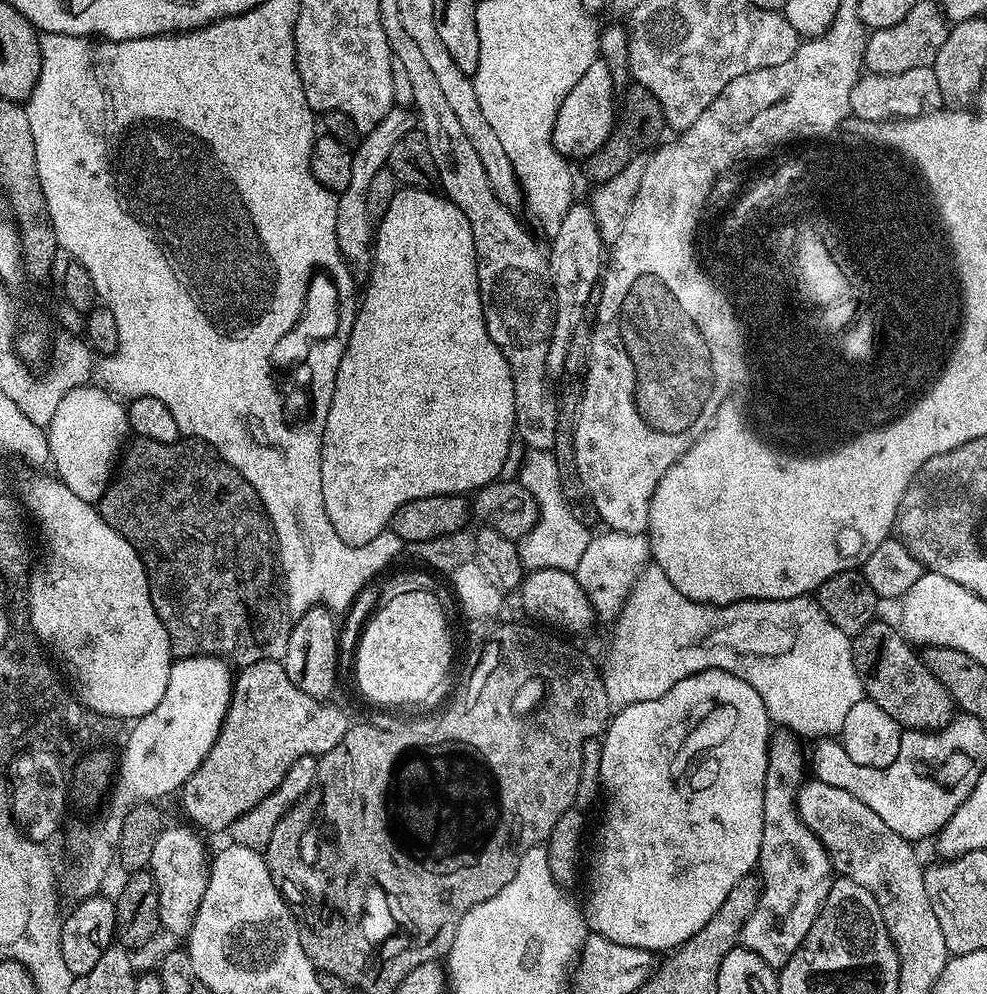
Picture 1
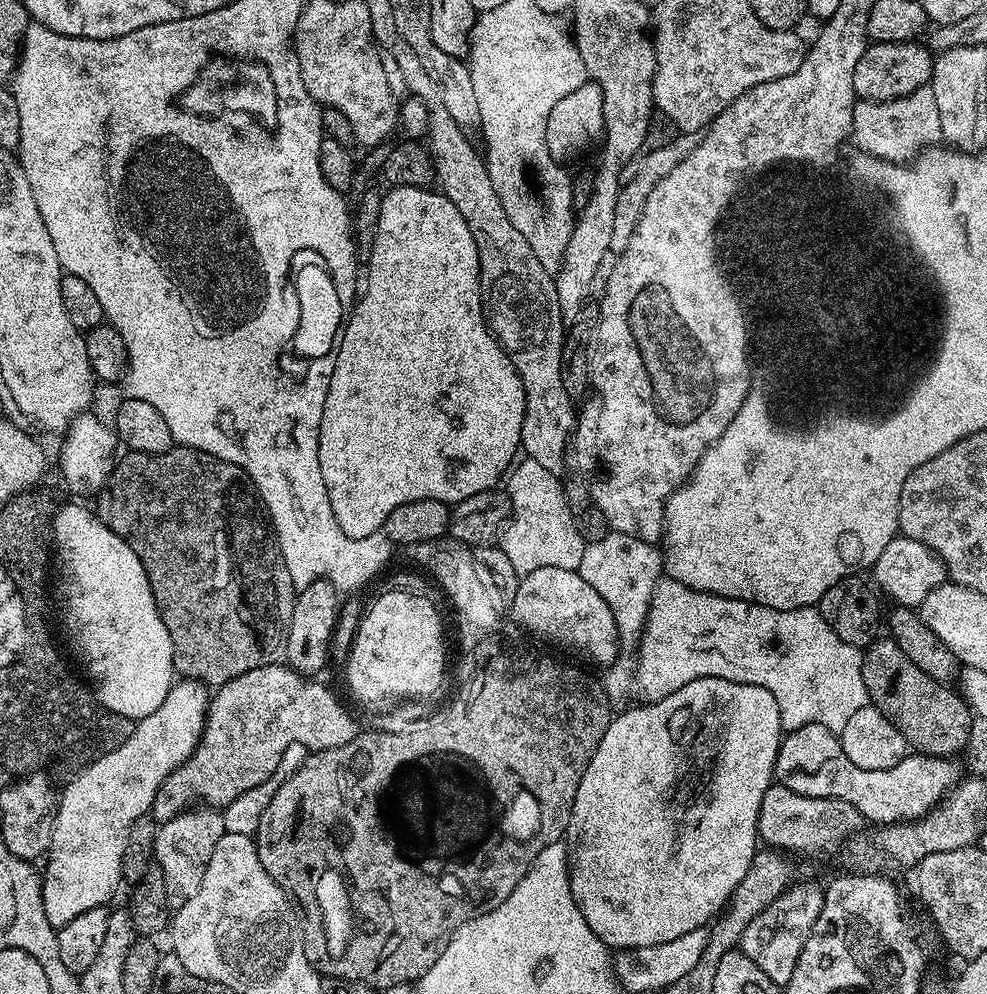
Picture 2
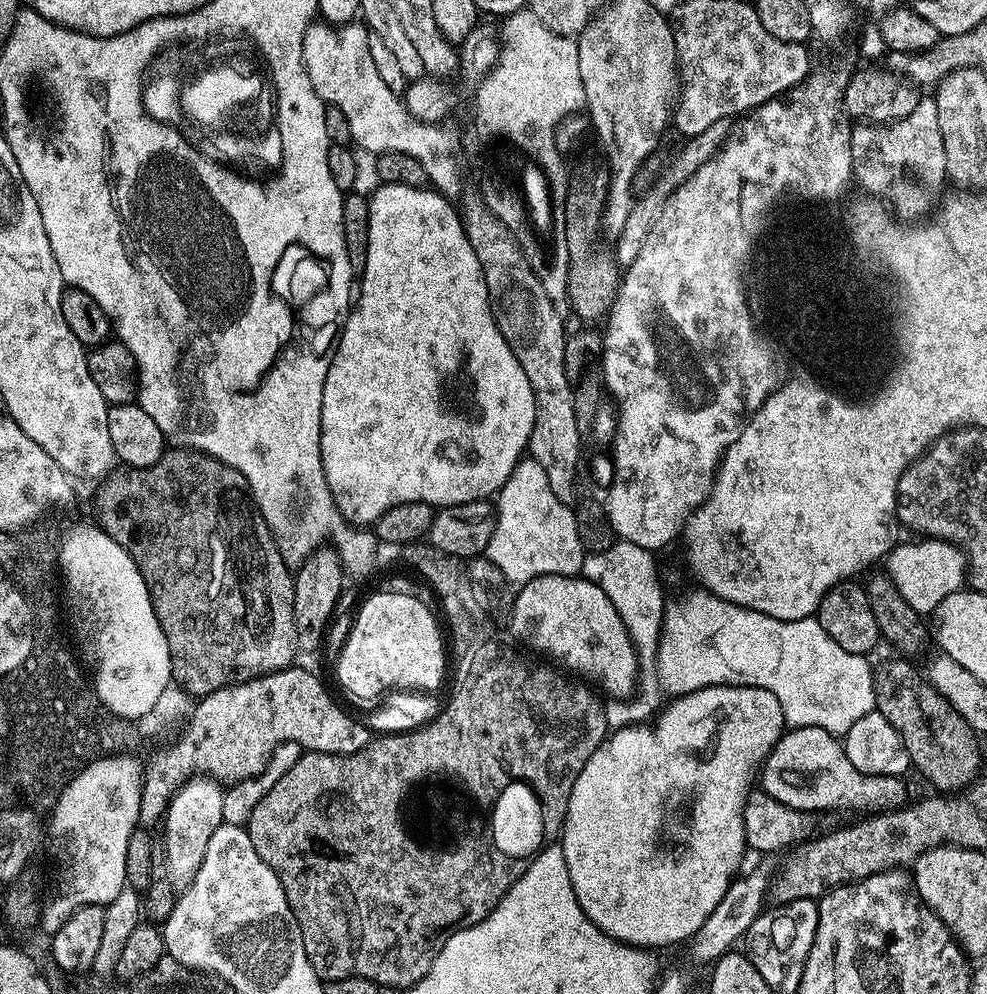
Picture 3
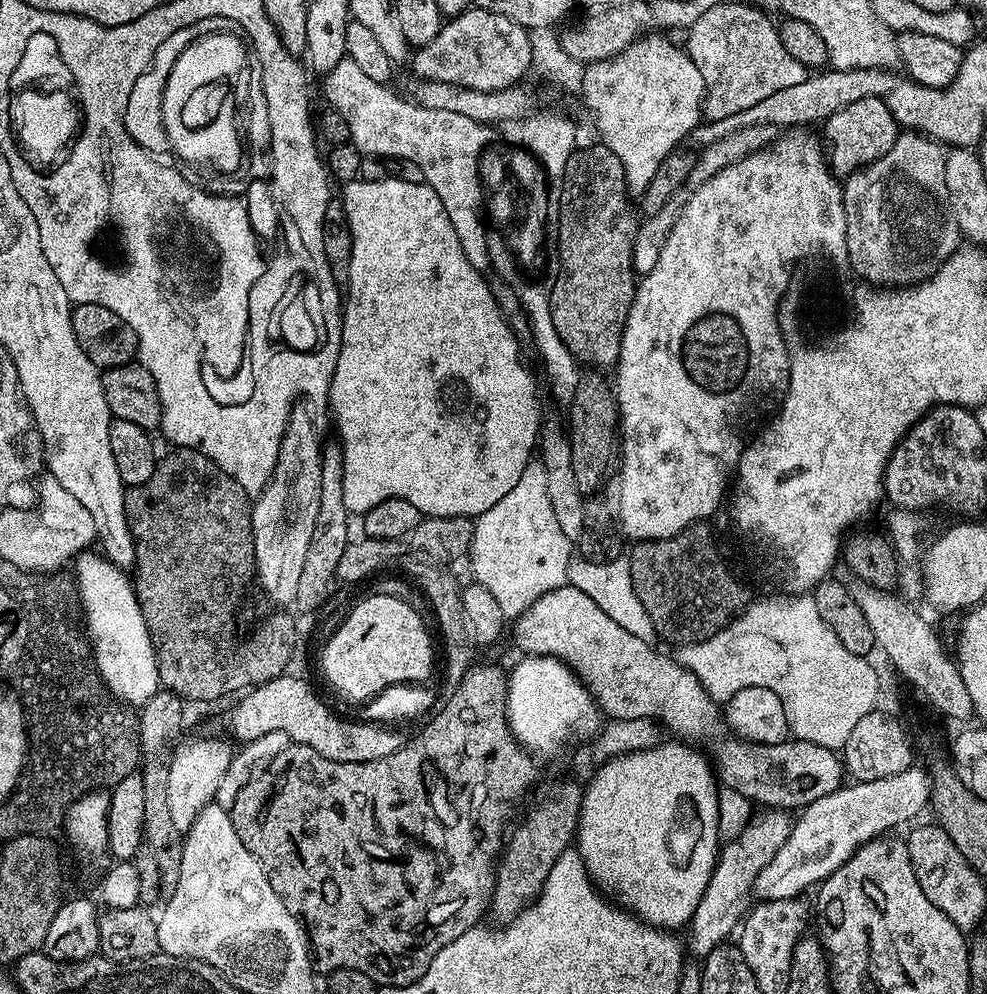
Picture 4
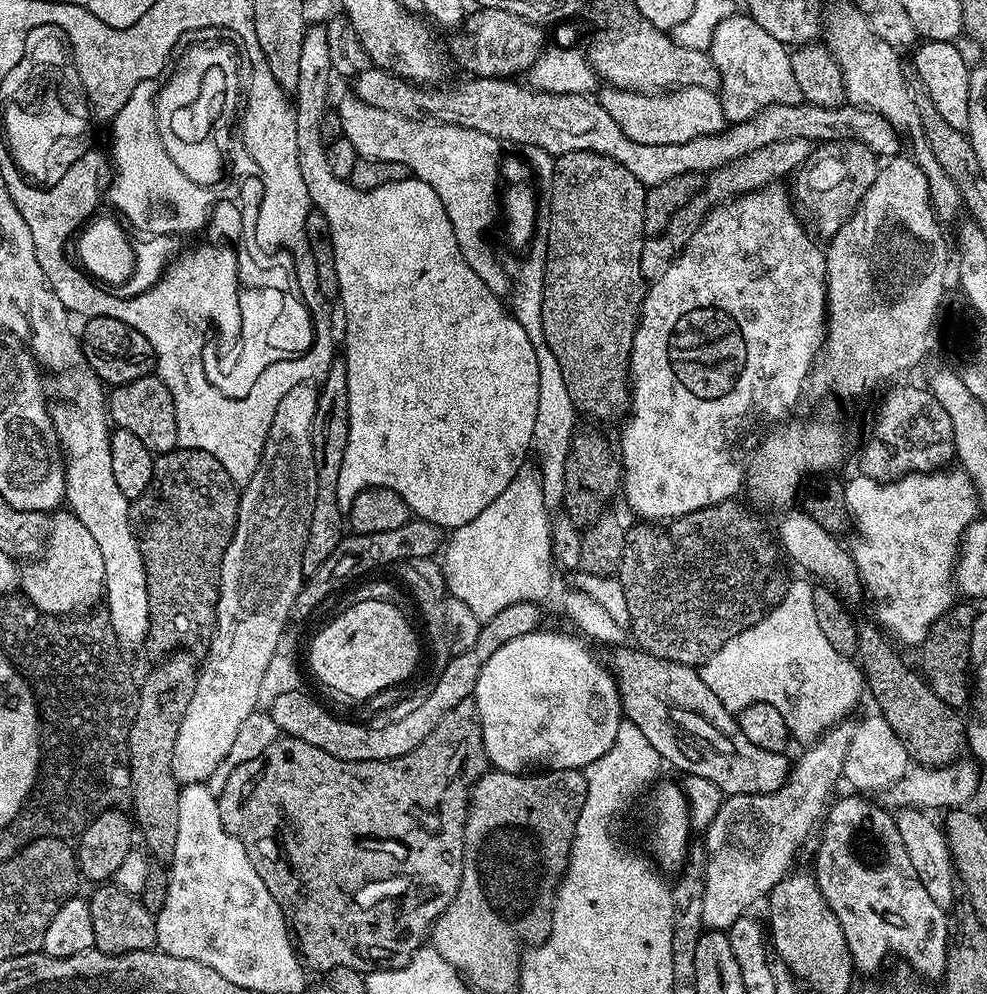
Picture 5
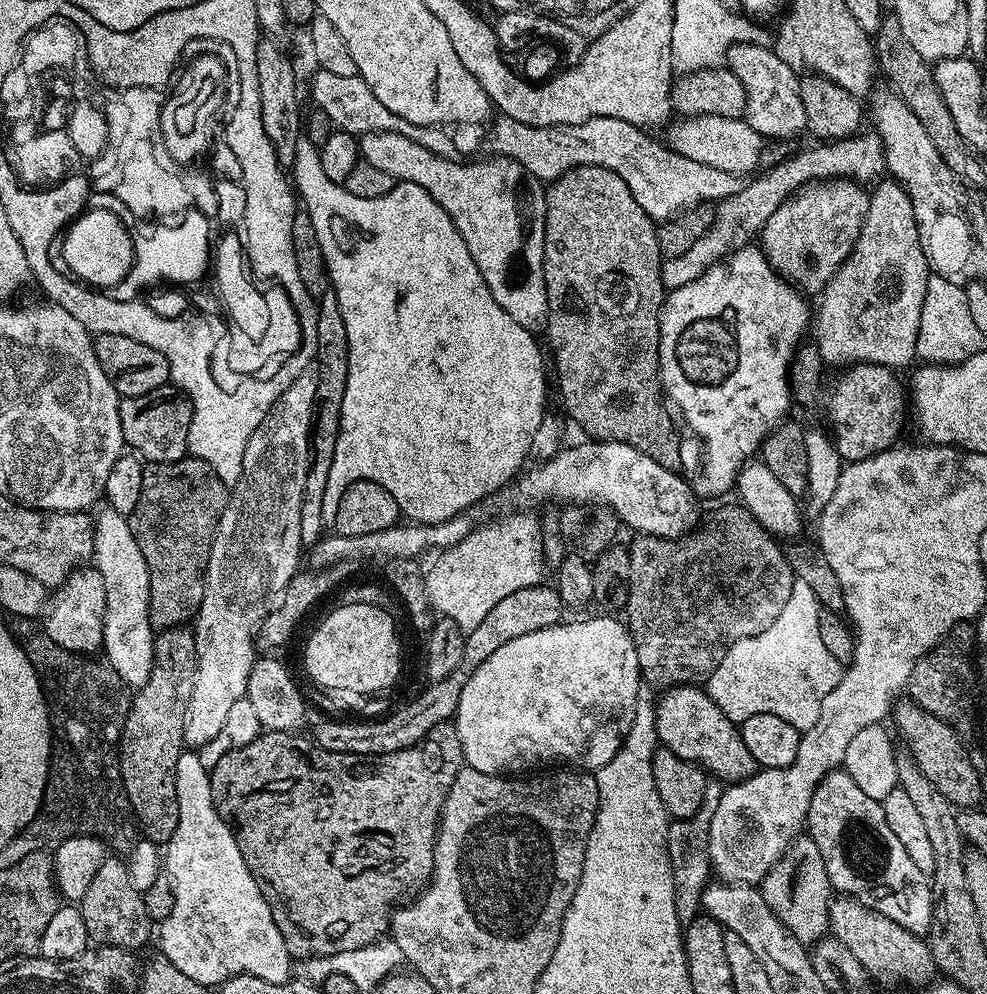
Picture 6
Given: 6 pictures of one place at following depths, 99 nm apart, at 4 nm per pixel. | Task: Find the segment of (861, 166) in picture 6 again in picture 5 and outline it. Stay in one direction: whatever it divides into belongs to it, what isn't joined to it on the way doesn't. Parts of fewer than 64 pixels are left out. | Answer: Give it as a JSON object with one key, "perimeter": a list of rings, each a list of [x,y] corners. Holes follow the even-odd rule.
{"perimeter":[[[794,138],[793,140],[774,142],[765,148],[754,150],[735,166],[717,167],[711,173],[713,176],[707,177],[702,194],[695,196],[684,208],[676,212],[668,231],[658,237],[645,239],[642,246],[642,274],[645,281],[651,282],[662,278],[662,274],[666,274],[666,270],[676,259],[682,245],[699,230],[701,222],[710,211],[710,205],[719,205],[721,202],[727,202],[745,192],[752,192],[755,188],[762,188],[773,183],[780,178],[776,176],[782,175],[783,172],[790,171],[789,173],[791,173],[797,166],[807,165],[808,161],[812,159],[813,151],[813,141],[806,138]]]}

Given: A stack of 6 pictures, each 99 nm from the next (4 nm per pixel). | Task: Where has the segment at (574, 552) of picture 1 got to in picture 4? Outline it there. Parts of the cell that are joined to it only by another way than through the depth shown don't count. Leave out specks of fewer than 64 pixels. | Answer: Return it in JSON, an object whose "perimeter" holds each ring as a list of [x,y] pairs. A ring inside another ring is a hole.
{"perimeter":[[[539,459],[529,460],[511,490],[490,510],[475,517],[471,532],[467,555],[472,558],[475,583],[494,594],[494,602],[498,602],[498,610],[502,610],[505,618],[522,615],[542,594],[568,584],[574,541],[562,532],[554,518],[546,488],[546,470]]]}

